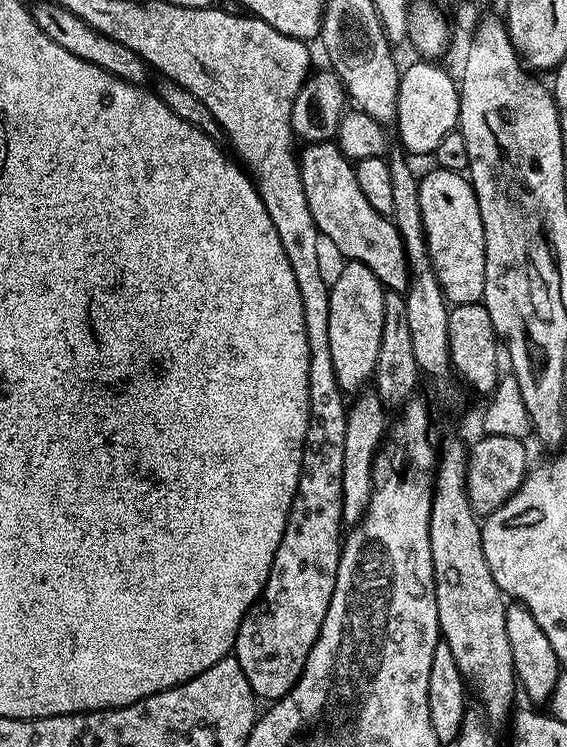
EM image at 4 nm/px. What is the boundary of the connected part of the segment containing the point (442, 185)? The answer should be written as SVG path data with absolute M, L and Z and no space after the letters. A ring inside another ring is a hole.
M433 167L419 177L422 226L428 257L449 305L478 304L486 286L484 227L476 191L467 175Z

